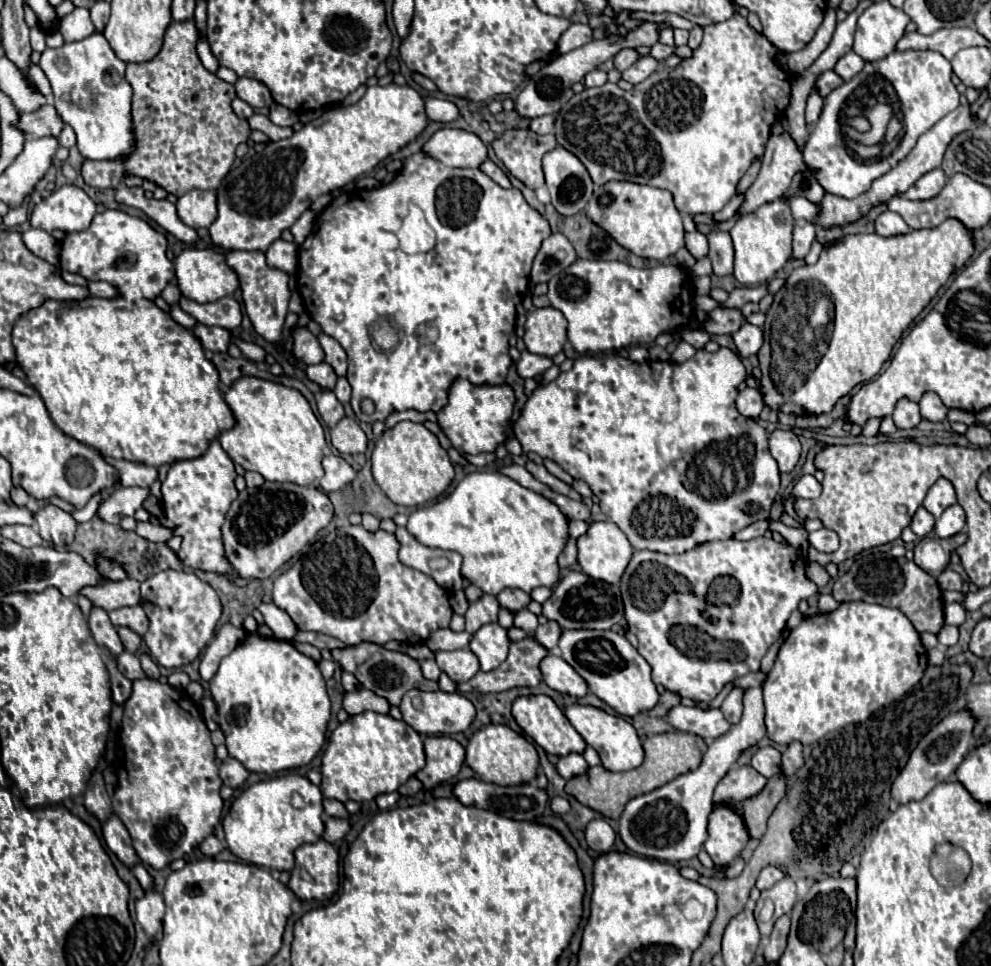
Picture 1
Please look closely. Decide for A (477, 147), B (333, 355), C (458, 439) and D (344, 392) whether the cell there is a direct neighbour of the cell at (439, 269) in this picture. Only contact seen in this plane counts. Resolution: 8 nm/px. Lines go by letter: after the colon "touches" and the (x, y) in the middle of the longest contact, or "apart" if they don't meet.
A: touches (448, 165)
B: touches (342, 349)
C: touches (470, 383)
D: touches (350, 387)

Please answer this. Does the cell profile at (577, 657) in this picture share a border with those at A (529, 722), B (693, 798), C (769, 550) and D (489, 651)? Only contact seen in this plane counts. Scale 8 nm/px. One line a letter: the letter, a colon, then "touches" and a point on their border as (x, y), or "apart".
A: apart
B: apart
C: touches (648, 665)
D: apart

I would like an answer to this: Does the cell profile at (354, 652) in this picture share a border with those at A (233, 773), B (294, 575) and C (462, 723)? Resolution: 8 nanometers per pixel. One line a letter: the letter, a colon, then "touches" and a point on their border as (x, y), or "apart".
A: apart
B: touches (366, 641)
C: touches (419, 688)

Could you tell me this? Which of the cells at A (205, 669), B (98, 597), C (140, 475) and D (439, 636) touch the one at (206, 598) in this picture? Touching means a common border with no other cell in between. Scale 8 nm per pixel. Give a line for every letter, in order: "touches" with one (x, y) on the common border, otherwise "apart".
A: touches (210, 640)
B: touches (139, 594)
C: apart
D: apart

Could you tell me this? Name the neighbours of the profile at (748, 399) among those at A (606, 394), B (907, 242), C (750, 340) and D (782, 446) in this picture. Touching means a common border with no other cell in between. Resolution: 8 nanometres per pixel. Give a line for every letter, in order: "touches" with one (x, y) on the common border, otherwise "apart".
A: touches (740, 412)
B: touches (761, 396)
C: apart
D: apart

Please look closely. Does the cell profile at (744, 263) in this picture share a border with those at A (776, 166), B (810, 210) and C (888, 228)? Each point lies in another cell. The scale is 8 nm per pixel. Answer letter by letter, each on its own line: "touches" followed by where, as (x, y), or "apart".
A: touches (761, 205)
B: touches (791, 211)
C: apart

